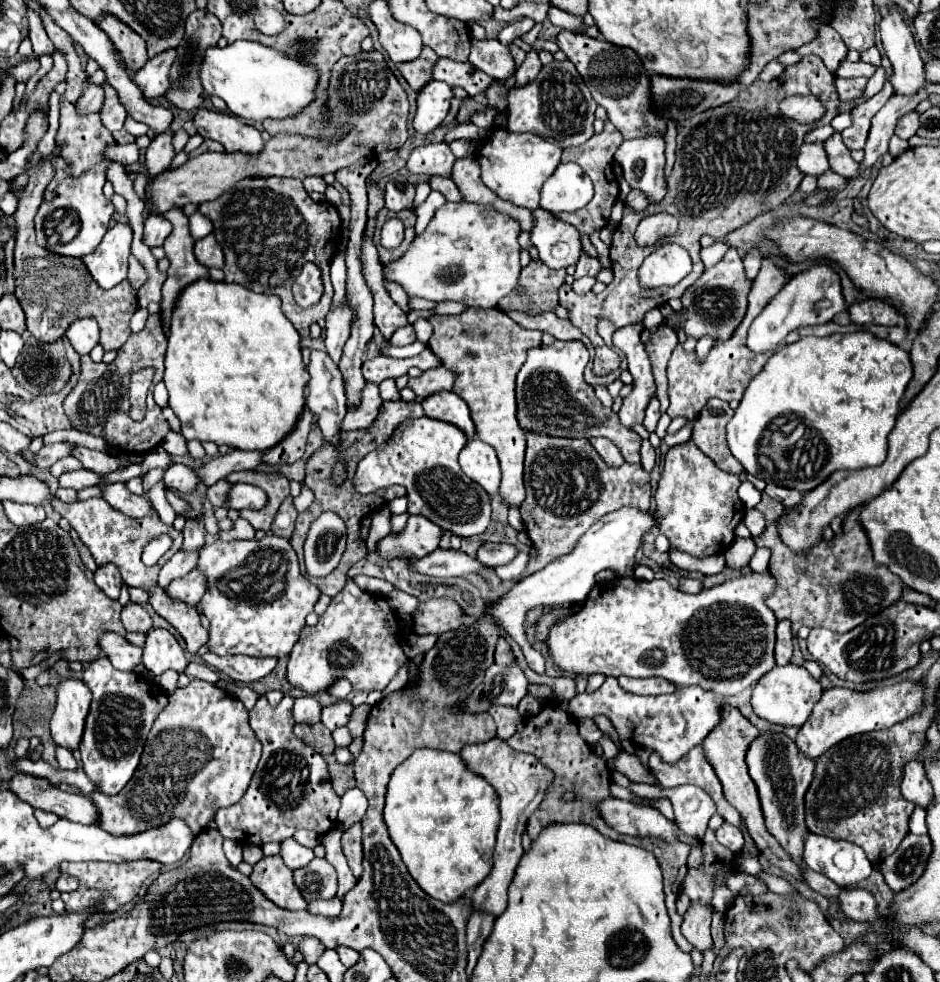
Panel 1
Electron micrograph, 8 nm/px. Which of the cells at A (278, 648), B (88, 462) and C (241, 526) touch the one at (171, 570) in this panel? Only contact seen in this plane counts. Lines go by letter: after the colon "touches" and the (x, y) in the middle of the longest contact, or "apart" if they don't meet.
A: touches (198, 558)
B: apart
C: apart

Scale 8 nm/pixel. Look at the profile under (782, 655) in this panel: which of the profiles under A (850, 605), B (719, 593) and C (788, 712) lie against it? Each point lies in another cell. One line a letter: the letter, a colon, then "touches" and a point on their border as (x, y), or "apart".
A: touches (788, 620)
B: touches (774, 644)
C: touches (783, 665)

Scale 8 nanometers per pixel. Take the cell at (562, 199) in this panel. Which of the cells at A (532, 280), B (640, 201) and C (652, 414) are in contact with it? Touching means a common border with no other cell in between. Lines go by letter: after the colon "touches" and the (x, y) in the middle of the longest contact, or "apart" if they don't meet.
A: apart
B: apart
C: apart

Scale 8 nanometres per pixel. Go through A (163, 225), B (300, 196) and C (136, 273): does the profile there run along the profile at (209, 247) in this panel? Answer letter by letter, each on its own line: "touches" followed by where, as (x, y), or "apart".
A: apart
B: touches (221, 249)
C: apart

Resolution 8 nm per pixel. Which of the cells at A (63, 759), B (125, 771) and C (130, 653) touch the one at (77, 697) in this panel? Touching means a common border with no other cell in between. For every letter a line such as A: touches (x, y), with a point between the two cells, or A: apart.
A: touches (64, 748)
B: touches (88, 711)
C: apart

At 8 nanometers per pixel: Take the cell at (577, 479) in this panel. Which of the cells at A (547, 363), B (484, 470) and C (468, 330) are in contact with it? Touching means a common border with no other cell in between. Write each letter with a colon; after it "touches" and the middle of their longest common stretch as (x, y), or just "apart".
A: touches (561, 436)
B: apart
C: touches (523, 481)

